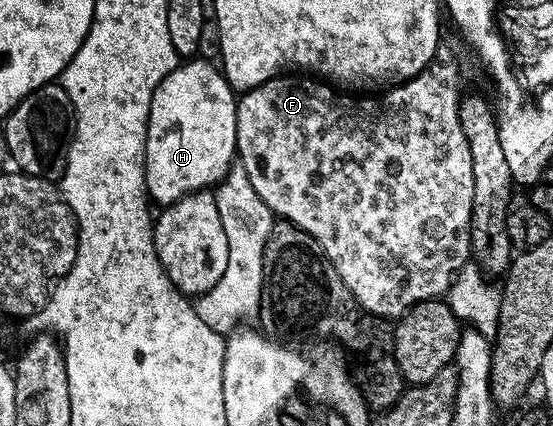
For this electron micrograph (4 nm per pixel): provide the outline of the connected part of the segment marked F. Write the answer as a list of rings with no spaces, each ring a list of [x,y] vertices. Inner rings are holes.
[[[446,41],[439,42],[438,52],[424,70],[405,83],[383,90],[379,99],[353,99],[333,89],[338,90],[329,82],[315,81],[310,77],[279,77],[270,79],[264,85],[256,85],[251,91],[241,92],[236,109],[236,159],[244,173],[248,173],[248,181],[252,181],[256,193],[260,193],[260,201],[264,201],[264,205],[268,205],[279,220],[296,225],[318,242],[321,254],[329,259],[336,273],[340,273],[344,285],[348,285],[358,304],[375,317],[394,321],[417,303],[445,296],[472,255],[472,153],[468,153],[468,141],[464,137],[464,129],[460,129],[458,103],[462,100],[464,88],[458,51]]]

